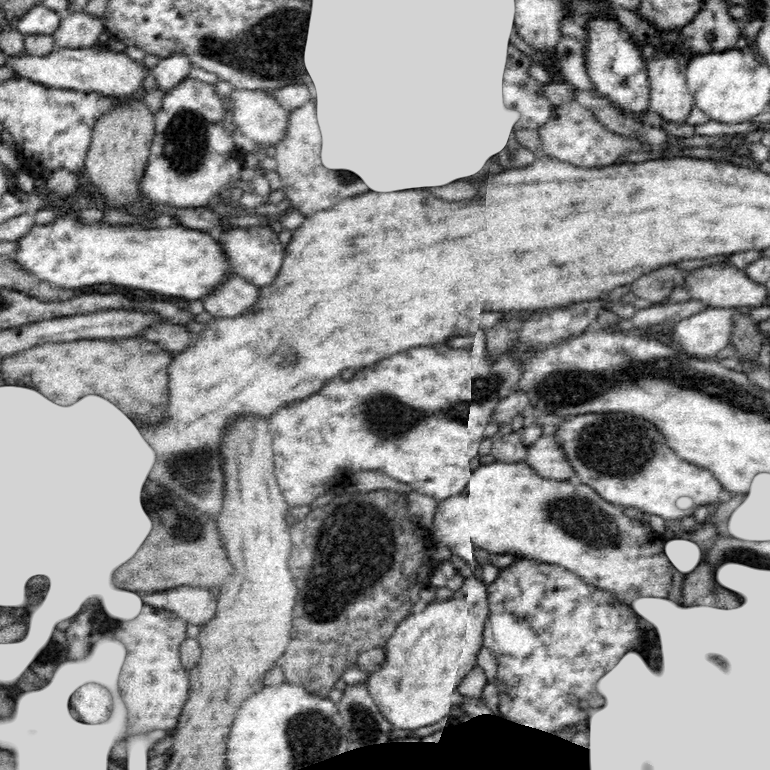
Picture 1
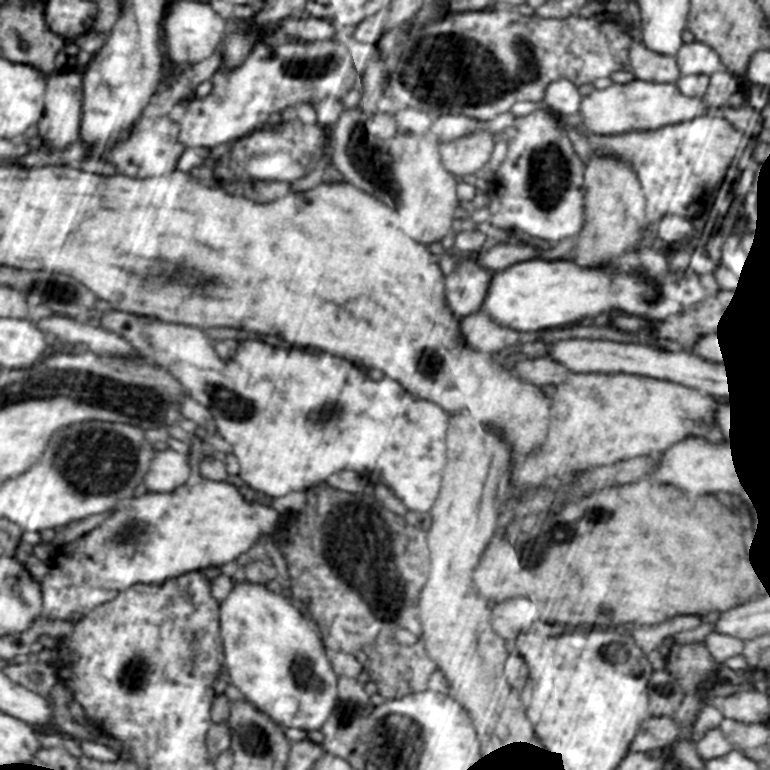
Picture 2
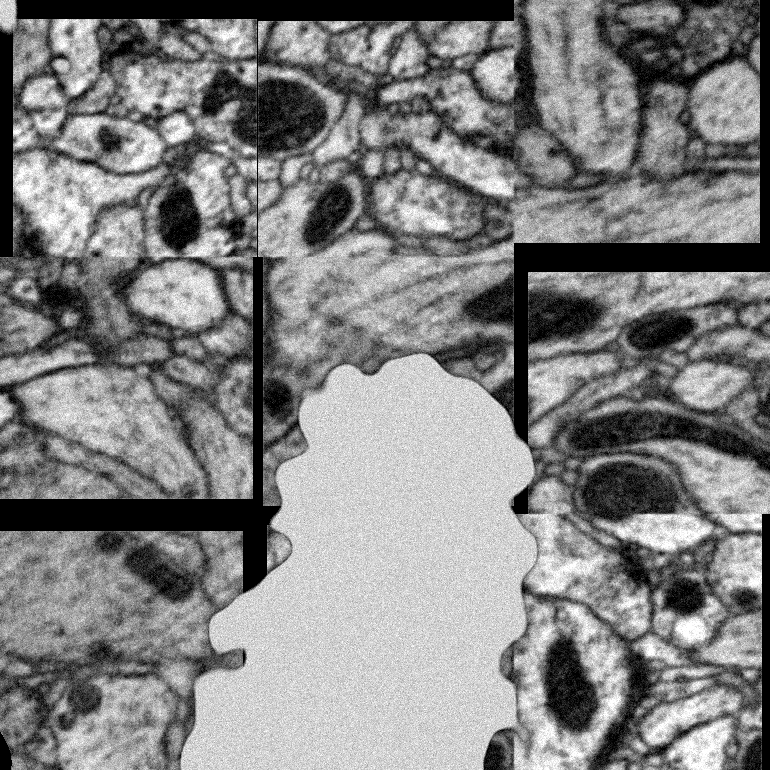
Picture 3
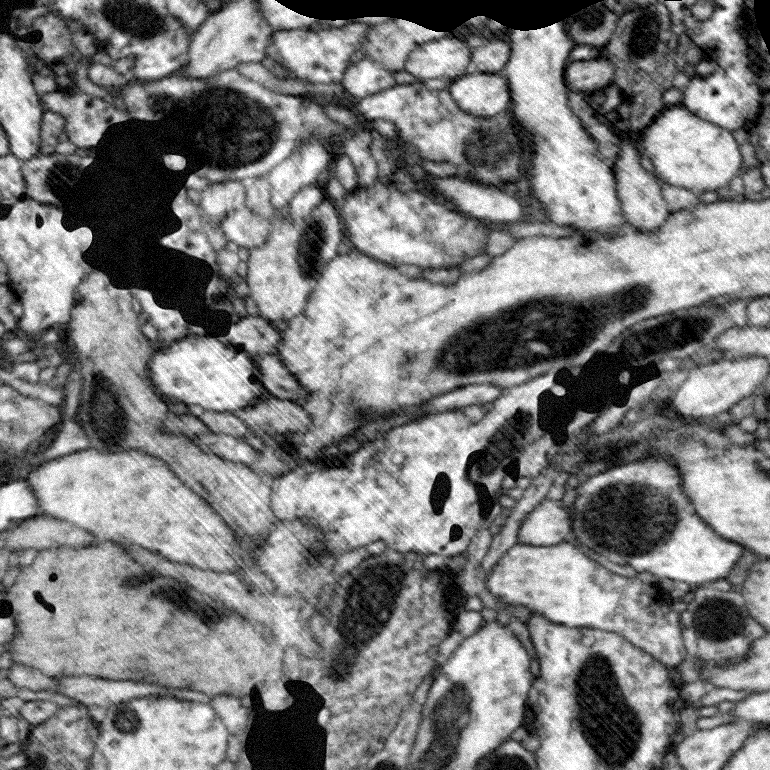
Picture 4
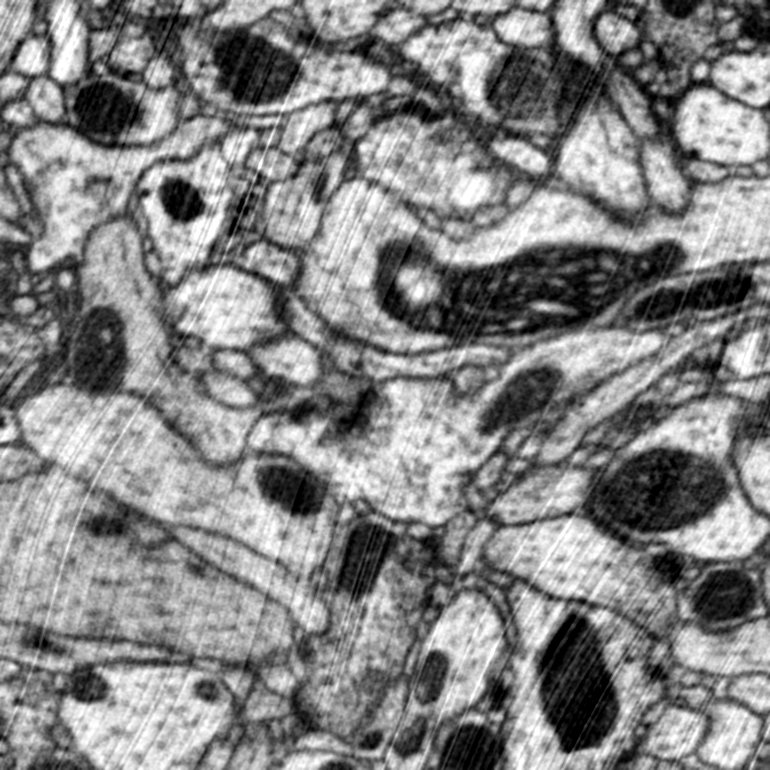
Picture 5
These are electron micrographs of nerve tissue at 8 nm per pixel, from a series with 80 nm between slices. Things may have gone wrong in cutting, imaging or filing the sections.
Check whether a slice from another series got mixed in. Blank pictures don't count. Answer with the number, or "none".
none

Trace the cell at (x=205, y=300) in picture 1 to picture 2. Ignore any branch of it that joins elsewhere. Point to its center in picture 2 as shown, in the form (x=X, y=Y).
(x=477, y=330)

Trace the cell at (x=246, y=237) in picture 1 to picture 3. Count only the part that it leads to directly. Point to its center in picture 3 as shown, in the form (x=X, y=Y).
(x=243, y=294)

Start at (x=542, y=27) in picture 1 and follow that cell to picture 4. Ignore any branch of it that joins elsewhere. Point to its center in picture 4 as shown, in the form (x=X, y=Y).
(x=485, y=95)

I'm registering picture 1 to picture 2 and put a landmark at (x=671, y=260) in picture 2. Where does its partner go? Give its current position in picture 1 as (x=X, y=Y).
(x=60, y=223)

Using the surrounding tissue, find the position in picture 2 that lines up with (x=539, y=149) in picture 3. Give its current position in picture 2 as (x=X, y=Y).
(x=155, y=136)

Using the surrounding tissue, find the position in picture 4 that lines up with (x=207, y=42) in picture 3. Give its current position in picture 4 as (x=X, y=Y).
(x=130, y=62)

